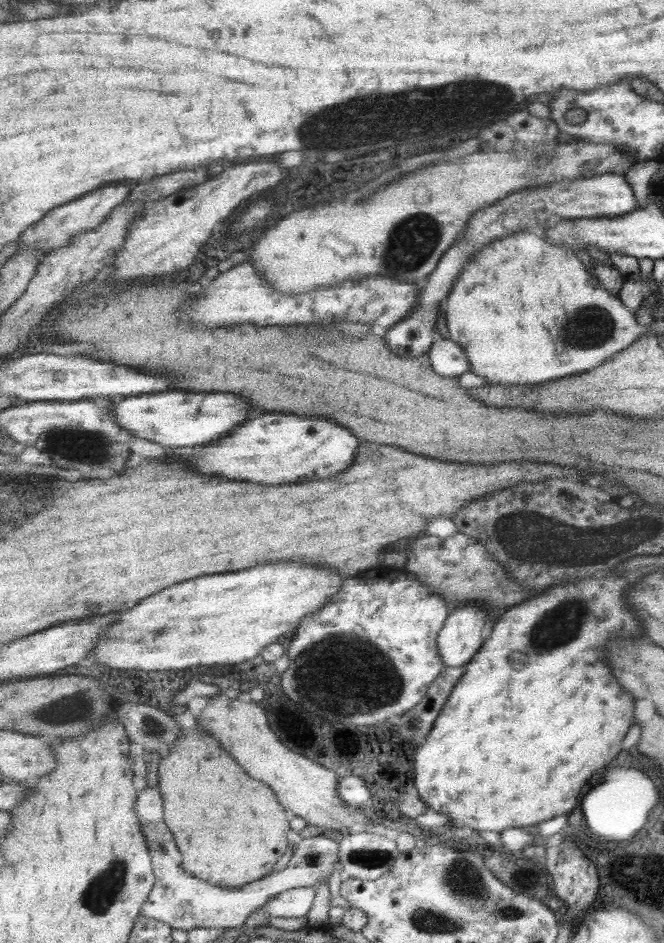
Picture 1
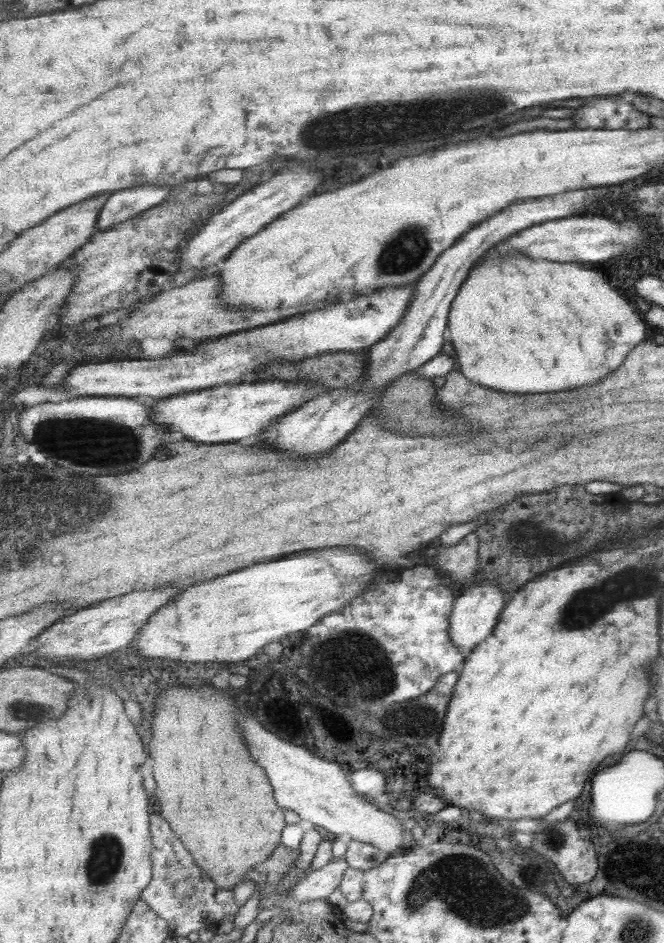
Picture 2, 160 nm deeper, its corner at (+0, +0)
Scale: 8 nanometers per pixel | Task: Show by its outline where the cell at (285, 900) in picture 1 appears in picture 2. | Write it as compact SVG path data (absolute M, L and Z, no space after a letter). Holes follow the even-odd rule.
M342 856L332 859L321 869L311 870L301 882L291 889L292 899L308 901L329 898L337 888L340 888L349 867L347 858Z

